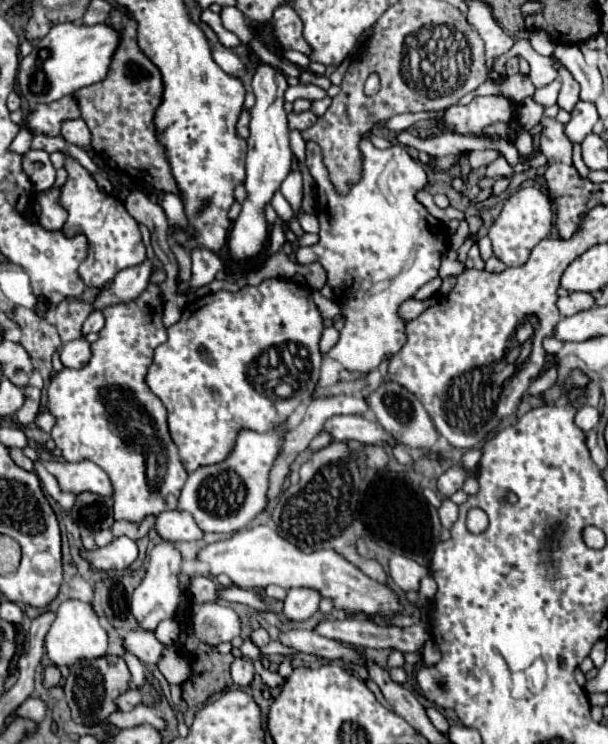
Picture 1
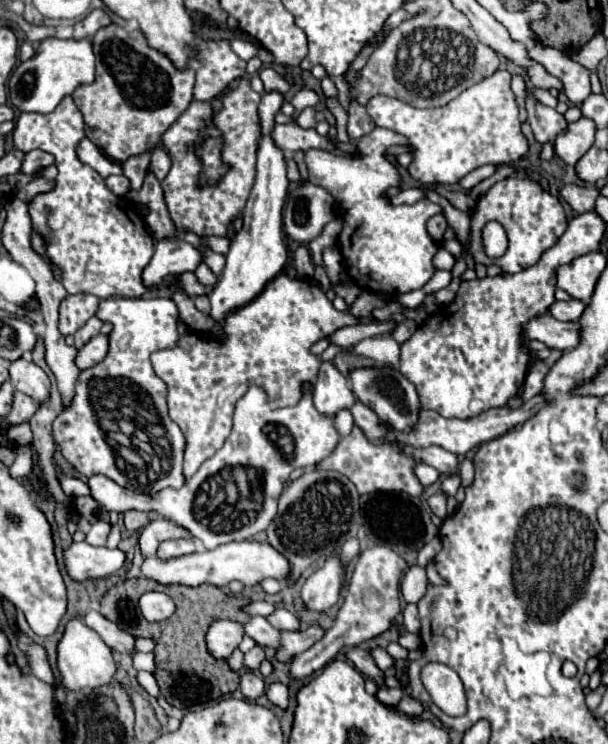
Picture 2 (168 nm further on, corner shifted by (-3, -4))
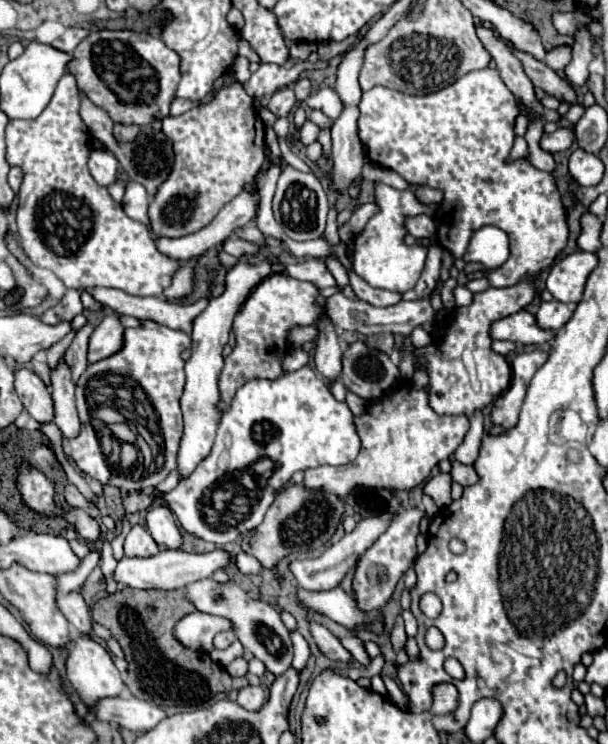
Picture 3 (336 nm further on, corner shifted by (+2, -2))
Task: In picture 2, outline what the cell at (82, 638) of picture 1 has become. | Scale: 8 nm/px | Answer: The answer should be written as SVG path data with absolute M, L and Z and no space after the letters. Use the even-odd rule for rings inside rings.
M76 618L68 622L66 632L58 644L58 670L62 674L62 688L56 690L56 700L64 704L64 692L110 686L116 674L116 660L112 656L112 650L104 644L104 640L92 628L88 628L82 618Z

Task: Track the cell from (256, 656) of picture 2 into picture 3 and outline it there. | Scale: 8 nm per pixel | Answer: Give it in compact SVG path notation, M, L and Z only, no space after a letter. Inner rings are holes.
M235 658L229 666L227 666L227 672L231 676L245 676L247 674L247 660L245 658Z

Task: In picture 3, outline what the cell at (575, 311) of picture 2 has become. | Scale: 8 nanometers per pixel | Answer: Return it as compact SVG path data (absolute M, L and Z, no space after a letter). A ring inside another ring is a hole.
M557 300L551 302L541 302L539 312L537 312L537 324L547 330L557 330L561 328L569 318L573 316L573 310Z

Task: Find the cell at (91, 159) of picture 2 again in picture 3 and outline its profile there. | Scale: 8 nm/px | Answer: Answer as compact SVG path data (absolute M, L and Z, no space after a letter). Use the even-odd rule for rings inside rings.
M91 150L89 154L89 172L97 180L97 184L109 186L117 178L119 160L107 150Z

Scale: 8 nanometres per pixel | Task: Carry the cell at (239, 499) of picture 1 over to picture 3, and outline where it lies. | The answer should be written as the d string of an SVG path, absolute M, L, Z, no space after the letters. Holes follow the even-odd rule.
M303 366L295 372L285 372L279 380L251 380L243 388L239 388L231 408L221 418L217 438L209 456L201 460L191 476L179 482L173 490L153 490L151 494L163 500L163 504L175 514L187 534L223 546L237 540L239 534L255 530L263 522L265 512L273 504L277 490L291 480L293 472L323 464L349 464L359 454L359 448L361 442L355 432L353 414L347 404L337 402L329 388L323 384L323 378L309 366Z

